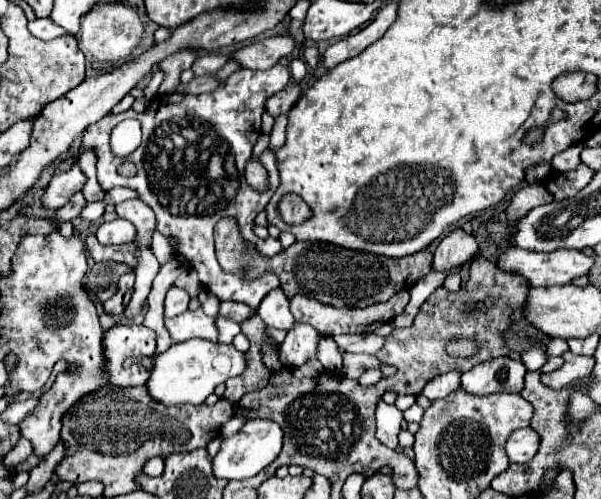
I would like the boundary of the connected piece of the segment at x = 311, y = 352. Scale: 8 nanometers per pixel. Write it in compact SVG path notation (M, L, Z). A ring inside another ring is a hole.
M295 322L289 330L285 342L279 346L279 360L287 368L297 368L305 364L307 360L315 358L319 332L315 332L313 326Z

